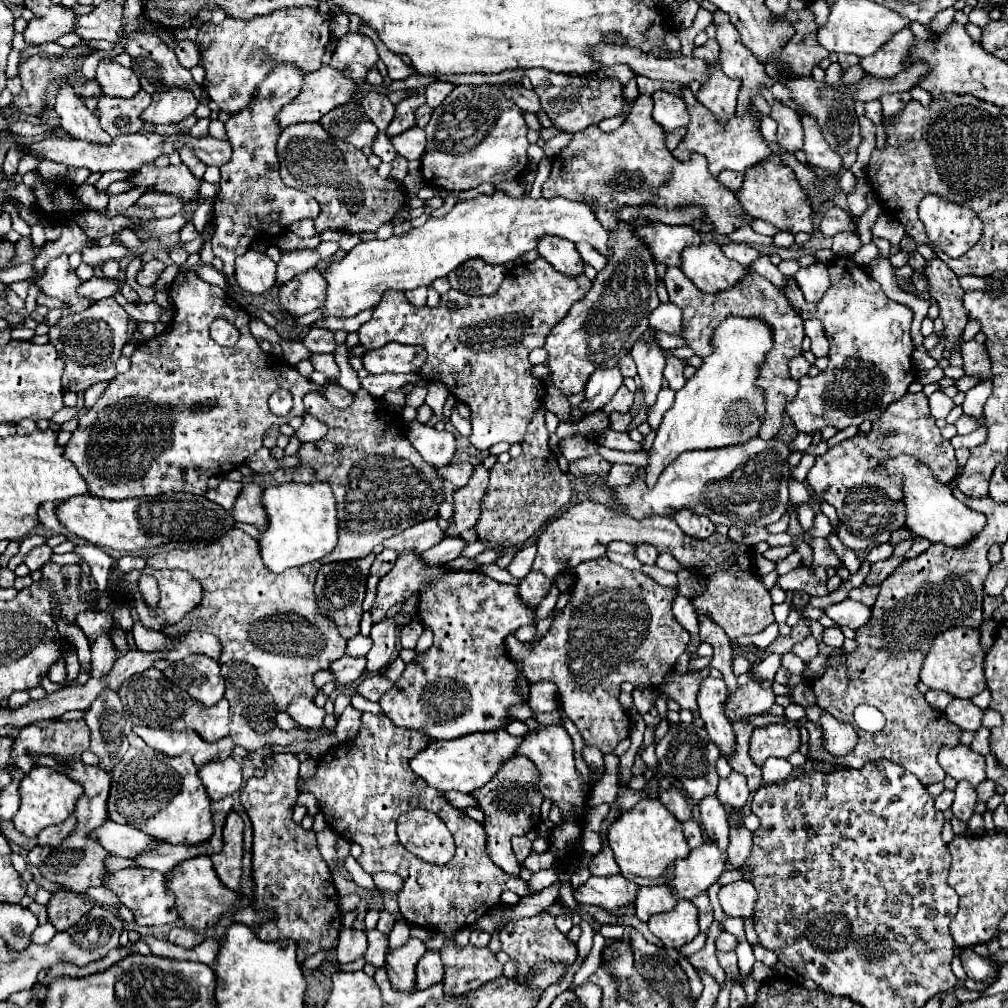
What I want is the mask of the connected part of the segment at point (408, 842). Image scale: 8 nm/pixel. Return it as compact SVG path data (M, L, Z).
M416 808L398 820L400 842L418 858L434 864L447 864L455 854L452 835L435 813Z

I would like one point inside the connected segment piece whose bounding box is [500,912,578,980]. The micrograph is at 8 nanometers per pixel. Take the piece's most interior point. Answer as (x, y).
(530, 940)

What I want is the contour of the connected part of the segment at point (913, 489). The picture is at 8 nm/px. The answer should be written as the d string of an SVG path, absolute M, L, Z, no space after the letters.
M896 456L886 460L884 464L880 464L878 472L882 474L904 474L904 500L906 500L906 510L908 510L908 518L906 518L906 526L920 538L928 538L934 544L946 544L950 548L964 548L968 546L986 526L986 516L978 510L968 508L966 504L962 504L960 500L954 498L950 486L940 484L930 468L926 468L926 464L914 460L912 456Z

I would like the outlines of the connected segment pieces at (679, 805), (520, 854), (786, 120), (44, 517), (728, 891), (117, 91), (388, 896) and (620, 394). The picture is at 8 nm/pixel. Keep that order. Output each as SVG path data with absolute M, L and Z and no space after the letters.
M672 788L672 790L660 790L660 802L662 802L680 822L686 822L686 820L692 818L692 808L690 808L690 804L688 804L688 798L686 798L680 790L676 790L676 788Z
M514 836L512 840L512 848L514 848L514 854L520 862L526 860L526 856L532 852L532 842L528 836Z
M762 90L762 96L766 98L766 102L772 108L770 116L778 122L778 134L776 134L778 136L778 142L786 150L790 150L790 152L798 150L802 146L802 142L804 142L802 122L800 122L798 112L792 110L792 108L786 108L782 102L774 100L774 96L770 94L770 90Z
M42 504L42 508L38 510L38 518L40 518L40 524L42 524L48 532L60 534L62 528L64 528L64 526L58 522L58 516L56 516L56 504Z
M738 880L720 888L720 904L726 916L742 916L754 918L754 906L758 902L756 888L750 880Z
M100 60L96 68L96 80L106 96L130 98L140 90L140 82L134 70L118 64L116 60Z
M387 892L383 894L383 900L385 910L391 913L397 919L397 921L401 920L402 915L398 907L397 896L391 892Z
M622 384L620 388L618 388L618 392L612 396L612 400L602 408L606 414L610 414L610 412L628 412L630 410L630 406L632 406L632 402L634 402L634 394Z

